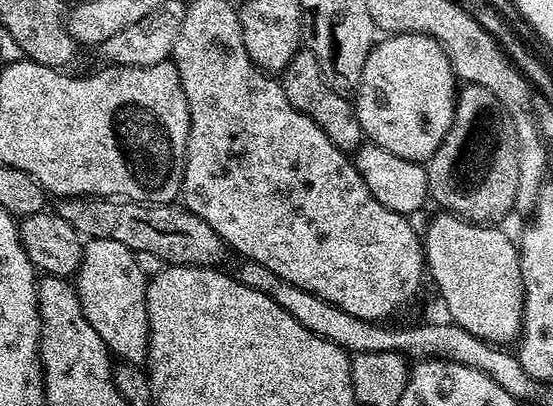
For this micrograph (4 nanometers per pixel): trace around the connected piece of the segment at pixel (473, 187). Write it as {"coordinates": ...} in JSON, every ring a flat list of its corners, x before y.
{"coordinates":[[465,84,457,93,457,105,455,106,455,114,453,115,453,125,451,130,443,138,443,142,439,146,439,150,435,150,435,154,427,162,427,171,429,174,429,195,432,203,437,203,438,209,444,210,446,213,459,216,463,220,468,220,470,224,483,224,486,226,496,225,497,220,501,220,505,215,513,212,513,203,515,202,515,190,519,186,519,154,517,153,517,135,515,134,515,126,513,119,505,112,499,101,495,98,495,94,491,94,491,90,487,90,483,84]]}

